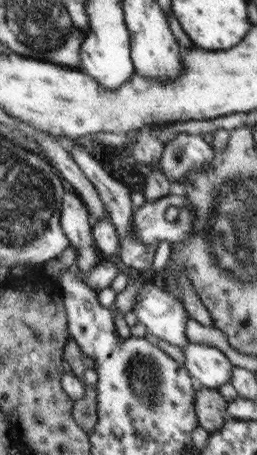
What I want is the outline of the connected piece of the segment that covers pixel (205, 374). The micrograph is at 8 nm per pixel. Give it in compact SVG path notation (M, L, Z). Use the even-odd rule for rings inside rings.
M188 342L181 349L186 358L186 370L206 389L219 390L223 384L231 382L234 366L219 348Z

